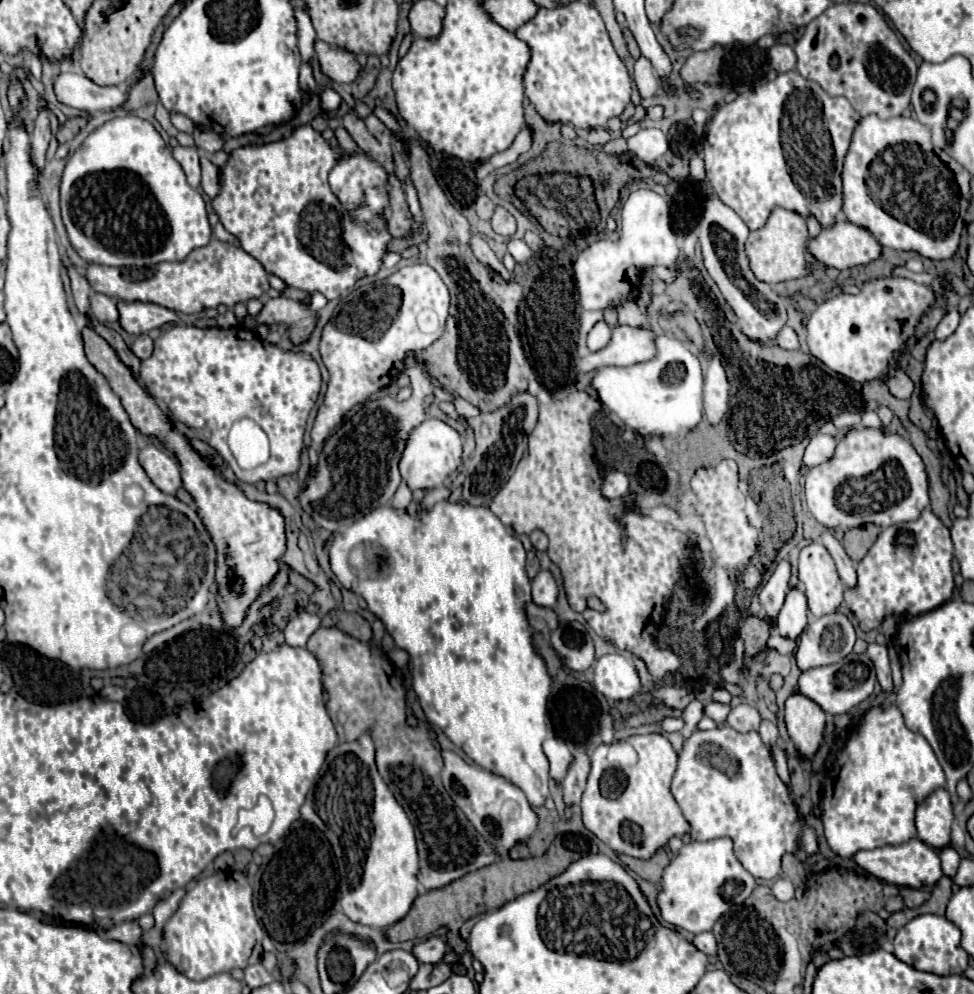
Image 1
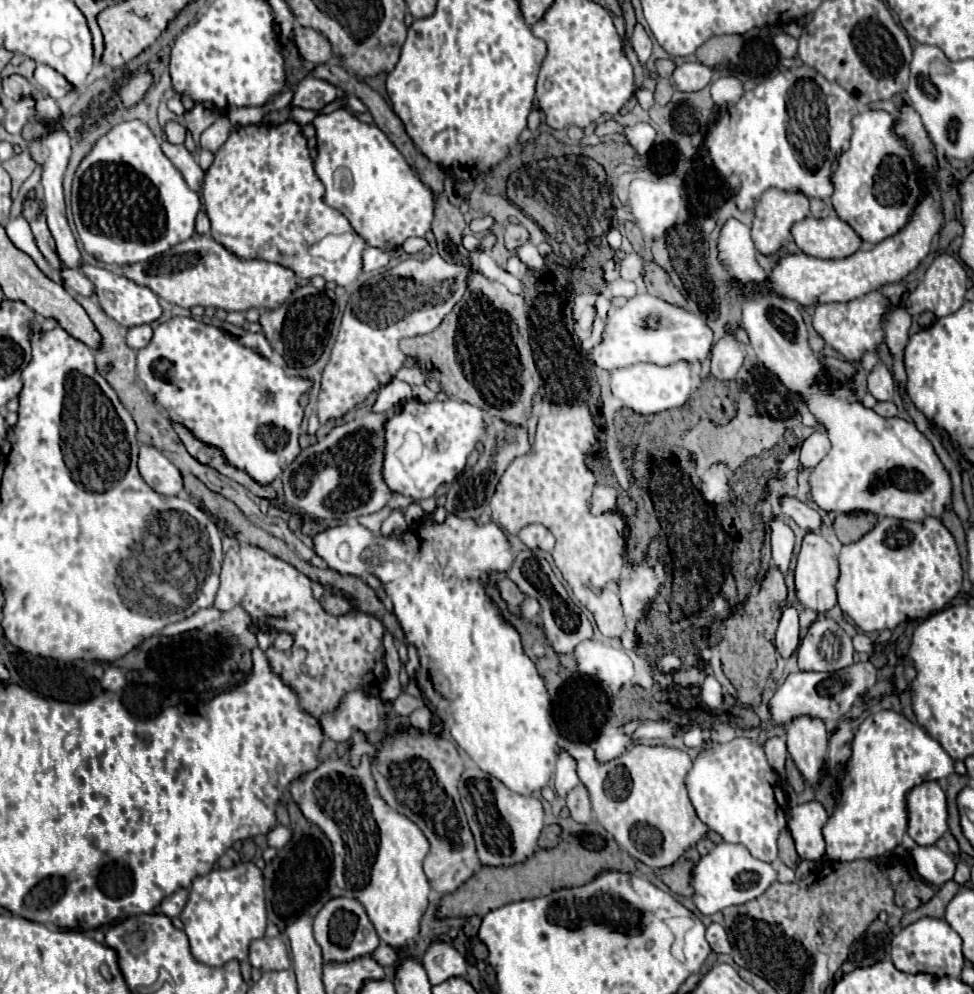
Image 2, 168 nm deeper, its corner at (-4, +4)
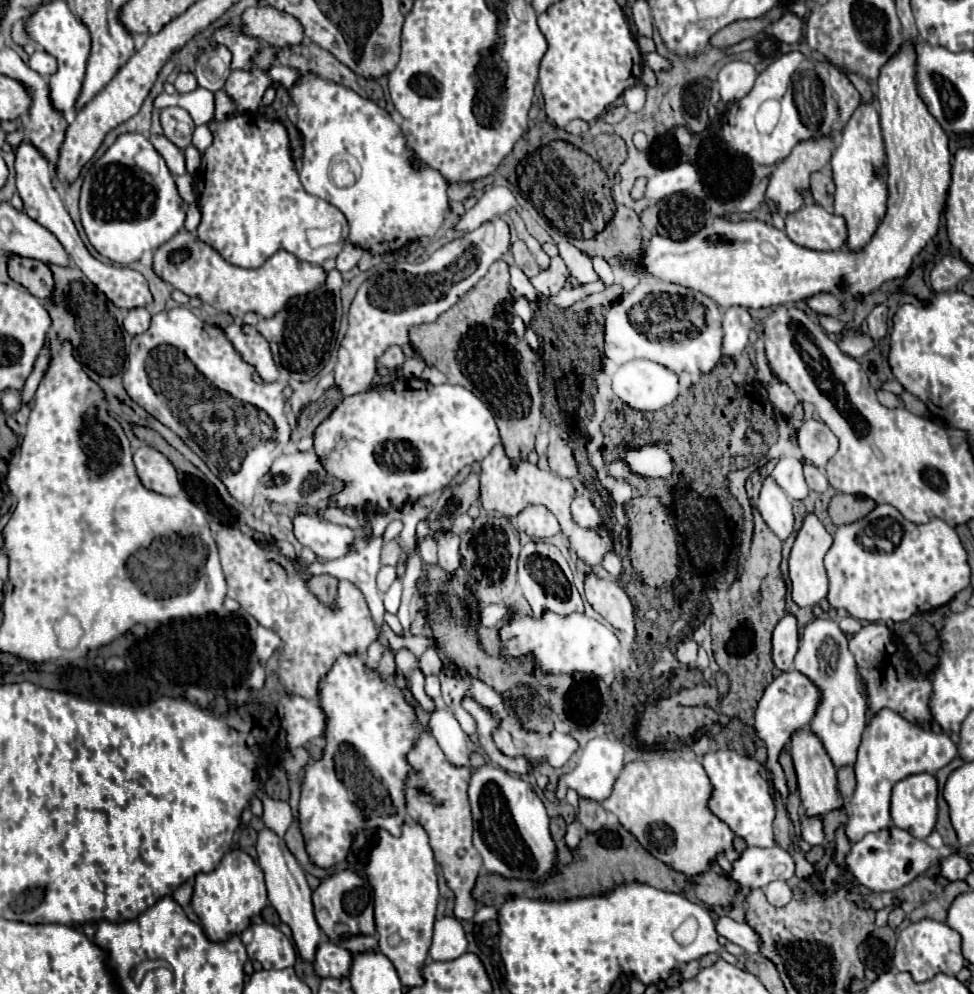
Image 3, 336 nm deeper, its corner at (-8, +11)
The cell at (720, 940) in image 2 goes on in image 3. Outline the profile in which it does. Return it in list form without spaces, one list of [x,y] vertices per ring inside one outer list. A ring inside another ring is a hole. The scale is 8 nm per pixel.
[[[720,917],[716,921],[716,929],[728,941],[740,945],[746,953],[758,953],[760,951],[760,937],[748,923],[736,923],[730,917]]]

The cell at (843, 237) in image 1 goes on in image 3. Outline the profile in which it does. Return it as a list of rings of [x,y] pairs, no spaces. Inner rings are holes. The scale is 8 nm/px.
[[[814,203],[788,213],[784,231],[796,245],[814,251],[840,251],[846,245],[844,219]]]

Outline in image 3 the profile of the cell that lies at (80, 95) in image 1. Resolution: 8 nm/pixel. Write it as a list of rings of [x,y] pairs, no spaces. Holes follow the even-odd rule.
[[[36,49],[30,55],[30,69],[40,73],[42,77],[50,77],[56,71],[56,57],[52,57],[50,53],[46,53],[44,49]]]

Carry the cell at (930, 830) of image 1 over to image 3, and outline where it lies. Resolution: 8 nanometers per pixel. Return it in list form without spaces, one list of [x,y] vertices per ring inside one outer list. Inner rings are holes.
[[[930,773],[910,775],[892,789],[892,823],[918,839],[926,839],[936,825],[938,783]]]

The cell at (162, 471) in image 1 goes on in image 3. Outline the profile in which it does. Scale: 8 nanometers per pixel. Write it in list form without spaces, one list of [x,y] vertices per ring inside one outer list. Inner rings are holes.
[[[142,445],[134,453],[134,465],[136,465],[136,473],[146,489],[166,495],[166,497],[174,497],[180,491],[180,479],[178,479],[176,469],[154,447]]]

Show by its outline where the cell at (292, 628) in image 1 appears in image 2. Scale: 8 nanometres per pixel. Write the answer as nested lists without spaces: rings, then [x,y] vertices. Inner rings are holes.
[[[280,632],[278,638],[274,640],[274,646],[276,646],[278,650],[282,650],[282,652],[290,652],[292,644],[294,644],[294,636],[292,636],[290,632]]]

